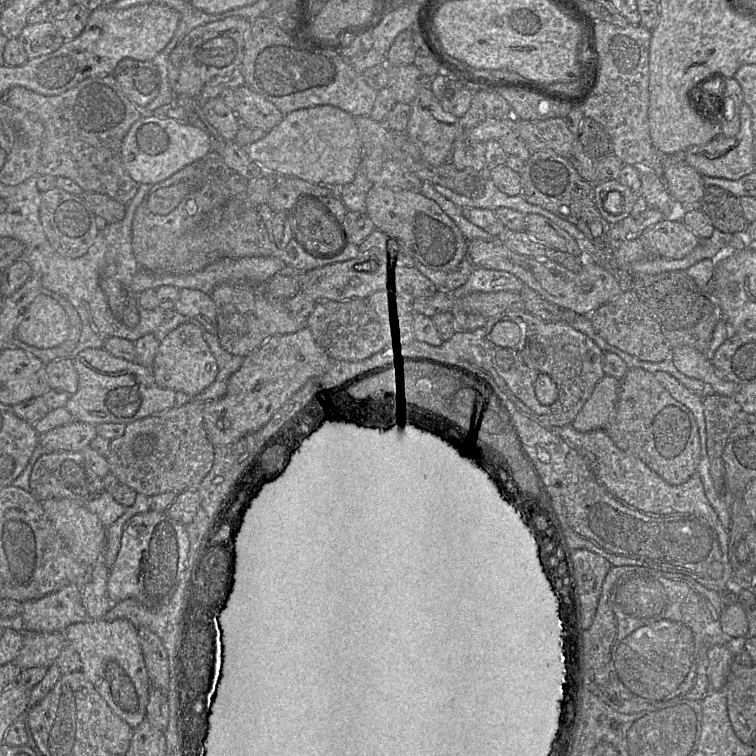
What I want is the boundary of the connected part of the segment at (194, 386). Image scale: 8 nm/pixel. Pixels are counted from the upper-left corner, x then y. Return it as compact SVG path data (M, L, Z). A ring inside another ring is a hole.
M189 322L179 325L160 342L150 368L158 386L175 392L182 391L191 398L209 387L218 373L216 360L203 338L201 329Z

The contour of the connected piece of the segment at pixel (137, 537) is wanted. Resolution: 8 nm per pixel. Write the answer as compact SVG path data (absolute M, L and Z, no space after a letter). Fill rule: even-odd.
M165 512L136 514L123 526L121 546L107 580L112 603L133 598L149 609L165 606L173 596L185 567L189 551L186 527Z

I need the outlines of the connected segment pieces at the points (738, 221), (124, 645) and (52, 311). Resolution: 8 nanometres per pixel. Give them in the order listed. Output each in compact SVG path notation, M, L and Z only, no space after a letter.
M716 185L705 187L701 211L723 234L743 234L748 224L739 197Z
M97 619L69 625L63 632L66 644L79 654L81 671L112 712L132 729L146 719L150 681L137 628L126 619Z
M41 292L19 320L15 338L29 346L46 348L63 343L67 333L66 312L49 292Z

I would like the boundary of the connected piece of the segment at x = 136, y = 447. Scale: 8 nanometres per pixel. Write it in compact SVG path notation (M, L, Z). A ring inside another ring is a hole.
M191 399L183 406L128 423L121 436L110 440L106 458L109 473L147 497L197 490L212 467L215 448L204 429L203 406Z

